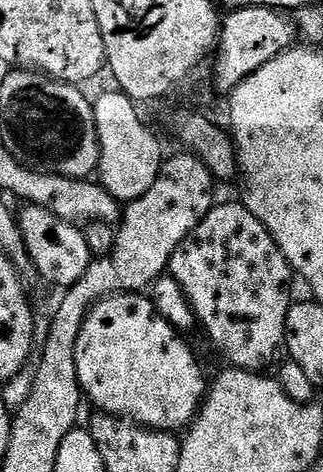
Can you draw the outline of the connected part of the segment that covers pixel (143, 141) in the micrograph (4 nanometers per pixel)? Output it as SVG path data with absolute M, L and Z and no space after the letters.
M106 92L99 100L93 101L93 106L94 120L98 124L98 158L103 165L110 164L110 168L101 169L104 187L119 202L138 200L149 190L152 182L156 182L164 163L162 148L153 130L138 117L134 109L137 107L129 99L118 98L114 104L113 94Z

